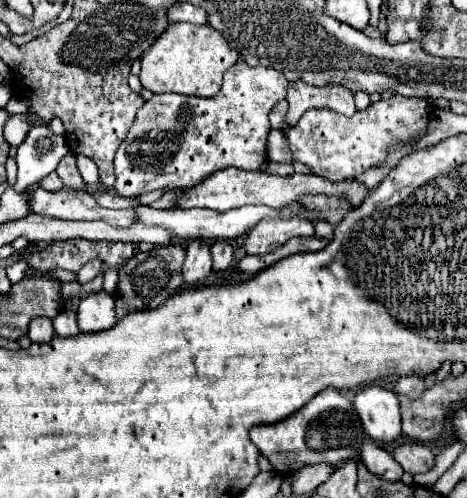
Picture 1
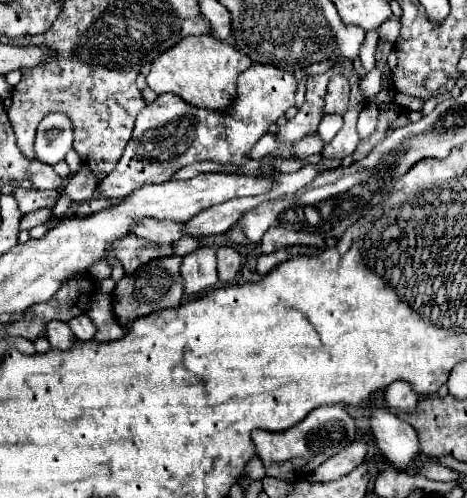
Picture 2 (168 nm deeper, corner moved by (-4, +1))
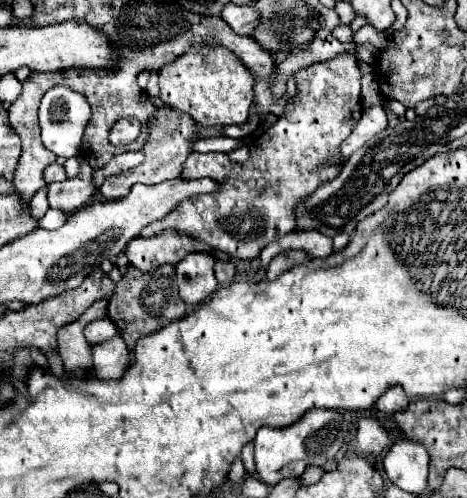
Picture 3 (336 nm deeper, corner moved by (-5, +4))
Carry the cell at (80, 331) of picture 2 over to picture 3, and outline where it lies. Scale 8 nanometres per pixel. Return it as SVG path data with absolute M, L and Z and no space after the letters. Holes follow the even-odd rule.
M108 318L92 320L84 328L84 336L86 336L86 340L90 344L100 344L102 340L108 340L110 336L116 336L116 334L118 334L118 330L116 330L116 326Z

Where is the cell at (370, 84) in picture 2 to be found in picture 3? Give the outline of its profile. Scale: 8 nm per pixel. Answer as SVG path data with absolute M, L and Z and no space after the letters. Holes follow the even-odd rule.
M380 104L376 106L368 106L362 114L362 120L356 124L354 132L340 144L338 148L338 156L342 160L348 160L368 138L376 136L380 130L384 130L388 126L388 120L386 120L386 112Z

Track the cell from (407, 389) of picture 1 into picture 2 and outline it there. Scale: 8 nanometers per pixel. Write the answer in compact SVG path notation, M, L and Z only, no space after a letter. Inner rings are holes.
M395 381L385 389L385 405L401 413L413 413L417 407L417 395L405 381Z

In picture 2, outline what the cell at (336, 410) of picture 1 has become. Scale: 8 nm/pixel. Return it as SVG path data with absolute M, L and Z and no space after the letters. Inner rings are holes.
M323 405L313 409L301 423L287 431L253 431L253 443L257 447L257 457L265 465L265 475L283 479L283 481L299 481L313 469L317 469L323 461L343 451L357 439L355 419L343 409L343 405Z

